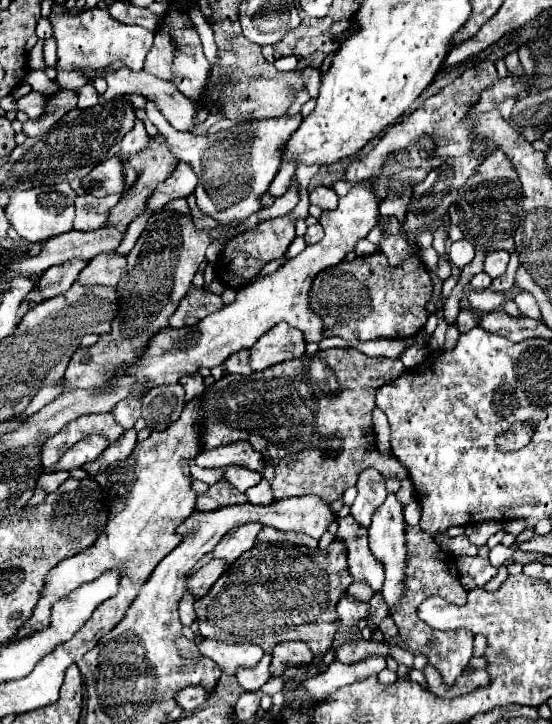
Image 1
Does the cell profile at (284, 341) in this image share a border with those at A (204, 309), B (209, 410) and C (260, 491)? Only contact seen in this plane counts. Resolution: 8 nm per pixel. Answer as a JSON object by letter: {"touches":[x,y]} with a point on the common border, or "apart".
{"A":"apart","B":{"touches":[279,362]},"C":"apart"}

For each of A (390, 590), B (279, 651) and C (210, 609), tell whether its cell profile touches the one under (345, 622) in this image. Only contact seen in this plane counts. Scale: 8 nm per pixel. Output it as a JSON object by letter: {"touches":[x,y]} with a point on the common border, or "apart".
{"A":"apart","B":"apart","C":{"touches":[336,611]}}

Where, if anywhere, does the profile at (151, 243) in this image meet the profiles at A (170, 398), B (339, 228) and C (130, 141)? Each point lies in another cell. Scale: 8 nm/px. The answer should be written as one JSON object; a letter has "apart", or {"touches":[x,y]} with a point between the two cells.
{"A":"apart","B":{"touches":[148,346]},"C":"apart"}

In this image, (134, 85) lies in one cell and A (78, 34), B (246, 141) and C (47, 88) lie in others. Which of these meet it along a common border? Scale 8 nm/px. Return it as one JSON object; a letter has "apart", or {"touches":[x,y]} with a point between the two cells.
{"A":{"touches":[133,70]},"B":{"touches":[165,118]},"C":"apart"}

